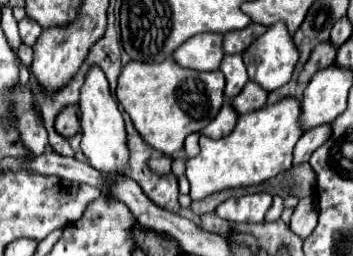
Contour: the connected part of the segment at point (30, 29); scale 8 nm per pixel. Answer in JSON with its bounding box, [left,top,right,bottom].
[18,17,42,47]

